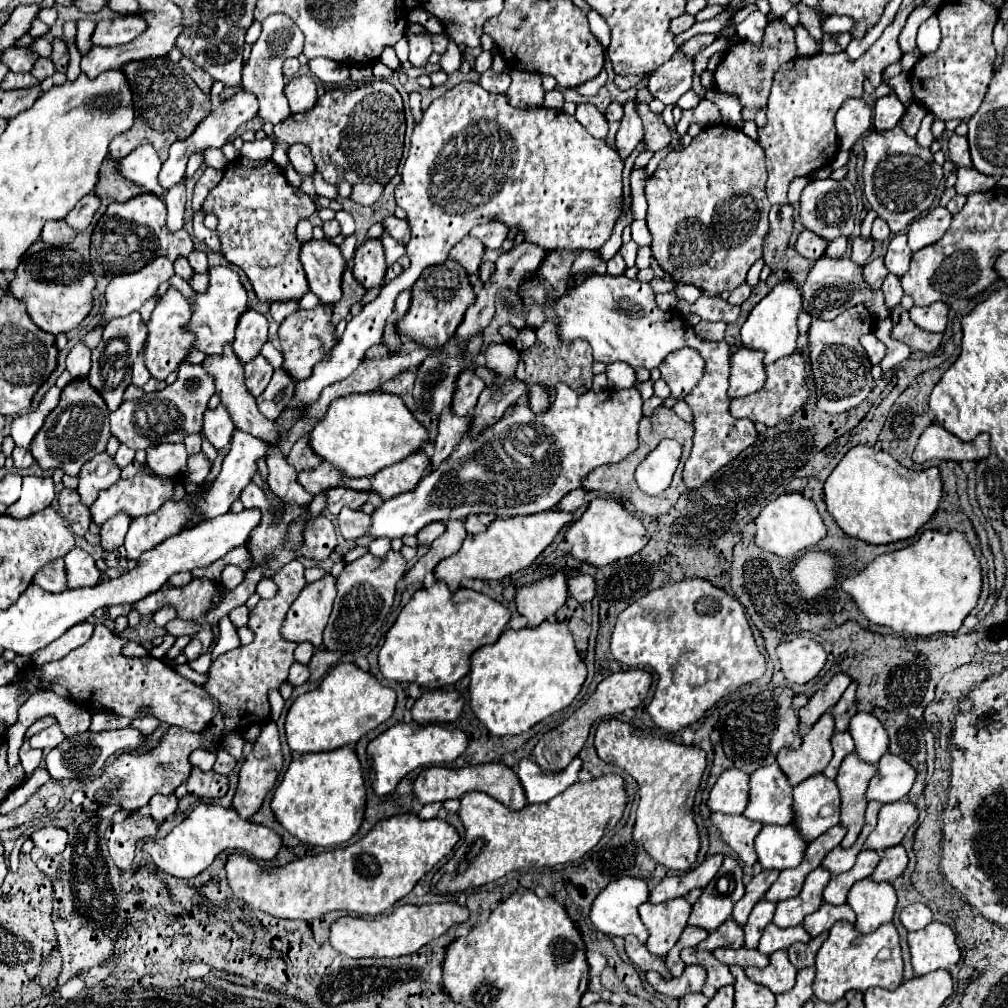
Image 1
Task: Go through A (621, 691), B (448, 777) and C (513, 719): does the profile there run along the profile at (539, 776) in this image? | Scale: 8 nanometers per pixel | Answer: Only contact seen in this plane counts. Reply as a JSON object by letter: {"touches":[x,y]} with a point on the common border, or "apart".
{"A":{"touches":[552,770]},"B":{"touches":[520,786]},"C":"apart"}

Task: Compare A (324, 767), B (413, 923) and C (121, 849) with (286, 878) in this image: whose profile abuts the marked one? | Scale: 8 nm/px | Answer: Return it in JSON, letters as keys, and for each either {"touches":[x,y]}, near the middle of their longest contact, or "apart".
{"A":{"touches":[337,845]},"B":{"touches":[370,916]},"C":"apart"}

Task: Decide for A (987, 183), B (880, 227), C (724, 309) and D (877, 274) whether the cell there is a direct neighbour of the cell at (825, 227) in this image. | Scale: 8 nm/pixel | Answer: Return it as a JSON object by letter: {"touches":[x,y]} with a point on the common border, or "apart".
{"A":"apart","B":"apart","C":"apart","D":"apart"}

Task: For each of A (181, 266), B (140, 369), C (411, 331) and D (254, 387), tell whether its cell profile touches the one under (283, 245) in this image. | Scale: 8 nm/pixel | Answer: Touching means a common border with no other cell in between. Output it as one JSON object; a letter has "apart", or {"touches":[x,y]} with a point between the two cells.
{"A":"apart","B":"apart","C":"apart","D":"apart"}

